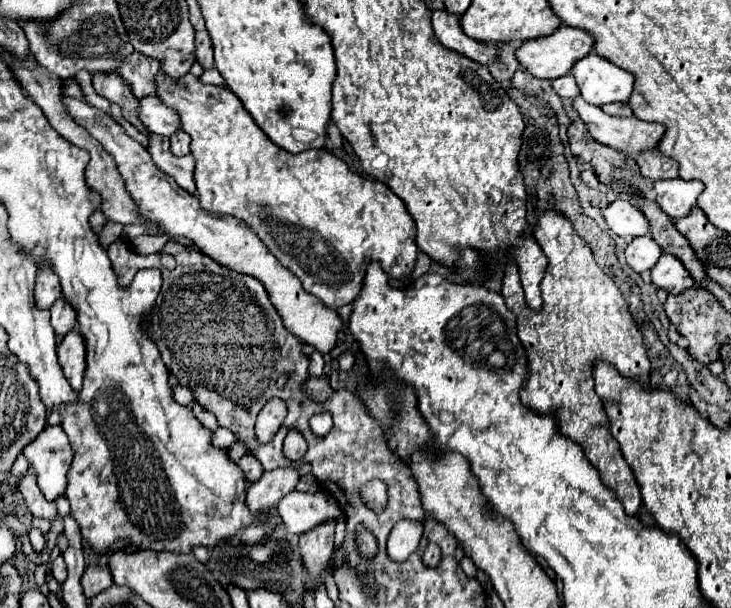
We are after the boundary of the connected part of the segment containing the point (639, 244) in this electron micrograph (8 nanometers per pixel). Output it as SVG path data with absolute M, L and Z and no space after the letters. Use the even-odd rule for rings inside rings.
M635 236L625 248L627 264L639 274L643 270L651 270L653 264L659 260L659 256L661 256L661 248L651 236Z

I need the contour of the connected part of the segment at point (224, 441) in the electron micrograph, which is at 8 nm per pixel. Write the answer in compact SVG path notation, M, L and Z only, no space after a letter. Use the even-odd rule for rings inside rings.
M219 428L219 430L215 430L213 444L215 444L217 448L229 448L229 446L233 446L235 442L237 442L237 436L235 436L231 430L227 430L227 428Z

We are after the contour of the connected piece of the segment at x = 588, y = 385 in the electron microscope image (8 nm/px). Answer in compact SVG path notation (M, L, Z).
M543 212L535 228L535 238L549 260L541 282L541 312L533 312L527 306L515 264L505 268L501 290L507 308L517 316L519 340L527 350L529 378L521 388L521 402L537 414L553 416L561 430L559 434L583 446L585 458L597 468L603 484L617 496L627 516L637 516L641 508L639 484L607 428L603 402L593 388L593 368L597 360L603 360L615 366L625 378L649 378L651 362L641 330L613 278L597 266L591 248L577 236L563 214Z

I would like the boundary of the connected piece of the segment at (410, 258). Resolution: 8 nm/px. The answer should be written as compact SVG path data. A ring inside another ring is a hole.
M163 70L157 72L157 78L155 78L155 84L157 84L157 98L173 108L177 114L179 114L179 120L181 120L181 130L187 132L191 138L193 138L193 146L191 146L191 154L195 156L197 160L197 166L195 166L195 184L197 184L197 196L199 196L199 202L205 210L209 212L217 212L217 214L229 214L229 216L235 216L237 220L241 220L243 224L247 224L257 236L259 240L269 248L269 252L273 252L279 260L281 266L285 266L287 270L291 270L303 284L305 292L317 296L325 306L329 308L341 308L345 304L349 304L351 300L355 300L357 292L361 290L361 282L363 282L363 276L365 276L365 268L373 262L373 260L379 260L383 264L383 270L391 276L391 278L403 278L407 276L413 266L415 266L415 258L417 258L417 244L415 244L415 222L413 218L409 216L405 204L401 202L399 196L393 196L391 188L377 182L377 180L369 180L365 182L365 178L361 180L359 174L351 172L347 168L347 164L337 158L335 154L329 154L325 148L311 148L311 150L305 150L305 152L299 152L299 154L291 154L287 152L285 148L279 148L277 144L273 144L269 140L269 136L265 136L265 132L261 132L261 128L255 124L255 120L251 118L251 114L243 108L241 100L227 88L223 86L207 86L207 84L201 84L201 80L193 74L185 74L181 76L181 80L173 80L169 78Z

